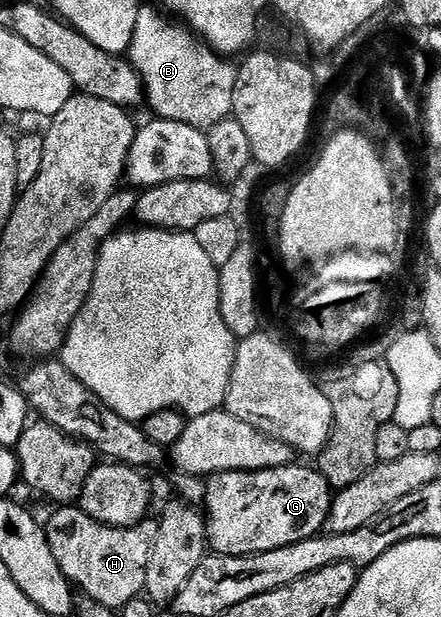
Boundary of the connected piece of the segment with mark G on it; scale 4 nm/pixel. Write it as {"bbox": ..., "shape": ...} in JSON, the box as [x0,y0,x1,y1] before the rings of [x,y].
{"bbox":[203,463,334,557],"shape":[[[300,463],[263,471],[231,471],[215,473],[205,481],[203,512],[207,518],[207,545],[222,557],[246,557],[256,553],[275,551],[308,537],[316,537],[325,528],[329,505],[334,494],[327,479],[316,468],[304,469]]]}

